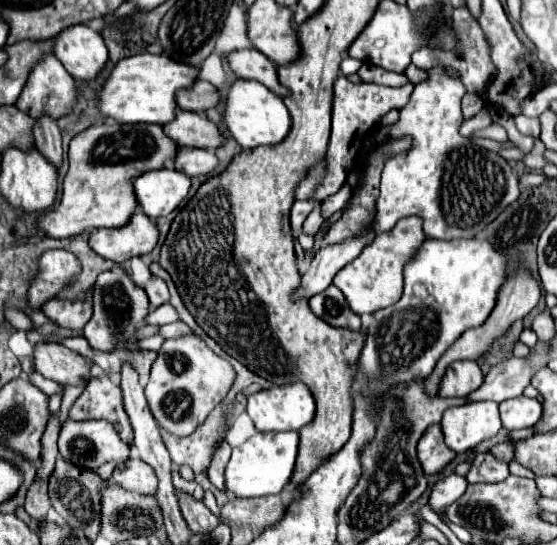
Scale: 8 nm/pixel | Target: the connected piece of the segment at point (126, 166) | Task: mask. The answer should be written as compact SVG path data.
M108 122L86 128L70 140L70 168L62 184L62 200L58 206L38 216L36 228L50 238L68 238L94 228L124 226L136 208L130 180L148 170L168 166L176 148L178 146L170 142L160 124Z

